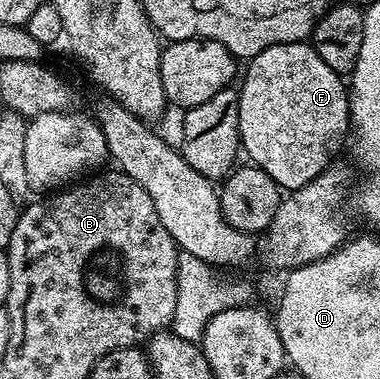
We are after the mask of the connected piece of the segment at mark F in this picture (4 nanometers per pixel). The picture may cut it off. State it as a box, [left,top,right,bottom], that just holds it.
[238,42,352,190]

